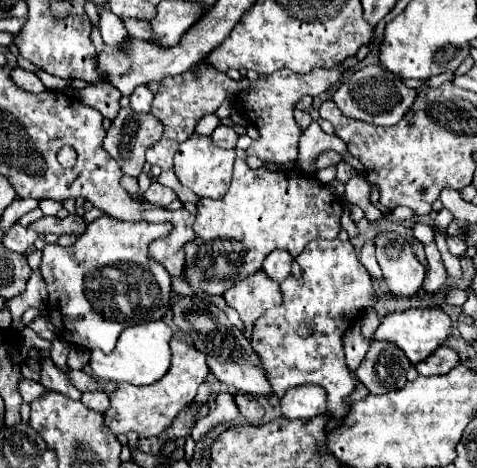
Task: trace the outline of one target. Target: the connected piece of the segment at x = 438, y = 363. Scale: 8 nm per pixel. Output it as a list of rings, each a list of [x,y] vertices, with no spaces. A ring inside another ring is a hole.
[[[442,346],[438,348],[432,356],[428,356],[426,360],[418,362],[414,368],[418,370],[420,376],[440,376],[440,374],[446,374],[450,372],[454,366],[458,366],[460,360],[458,360],[458,354],[448,348],[448,346]]]

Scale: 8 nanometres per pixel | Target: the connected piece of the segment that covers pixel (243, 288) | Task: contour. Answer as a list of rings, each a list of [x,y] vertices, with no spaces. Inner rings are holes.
[[[262,270],[226,290],[224,298],[226,304],[240,314],[244,324],[252,324],[258,316],[262,316],[262,312],[282,304],[278,284],[274,284],[274,280],[270,280]]]

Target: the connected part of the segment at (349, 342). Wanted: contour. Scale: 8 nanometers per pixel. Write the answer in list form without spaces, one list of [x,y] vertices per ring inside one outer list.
[[[354,324],[346,332],[346,336],[344,336],[344,350],[346,350],[346,362],[350,366],[350,372],[354,372],[358,368],[358,364],[362,362],[366,350],[368,350],[368,342],[364,340],[358,324]]]

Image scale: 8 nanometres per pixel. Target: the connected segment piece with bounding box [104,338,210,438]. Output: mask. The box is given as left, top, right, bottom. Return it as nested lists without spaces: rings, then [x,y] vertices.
[[[172,338],[170,348],[172,348],[170,372],[162,380],[158,380],[158,384],[150,384],[150,388],[118,384],[118,390],[114,390],[110,394],[110,408],[104,414],[104,424],[112,430],[112,434],[118,436],[118,434],[126,434],[126,432],[134,430],[138,436],[144,436],[144,438],[158,436],[172,424],[172,420],[178,416],[178,412],[190,400],[194,400],[198,386],[210,374],[206,358],[202,356],[202,352],[198,352],[194,348],[194,344],[190,344],[182,338]]]

